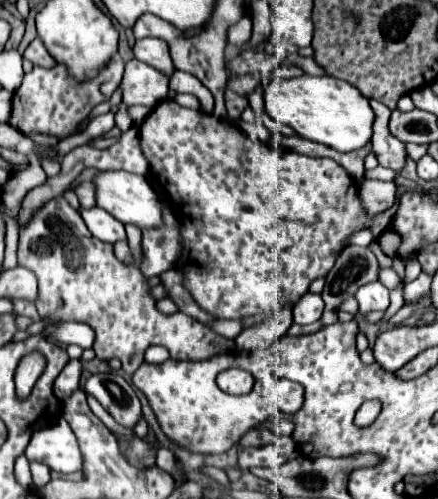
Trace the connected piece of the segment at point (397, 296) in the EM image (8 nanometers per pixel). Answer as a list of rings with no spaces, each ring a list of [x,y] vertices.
[[[401,282],[396,289],[390,292],[390,306],[384,313],[383,321],[388,321],[404,305],[403,289],[404,283]]]

